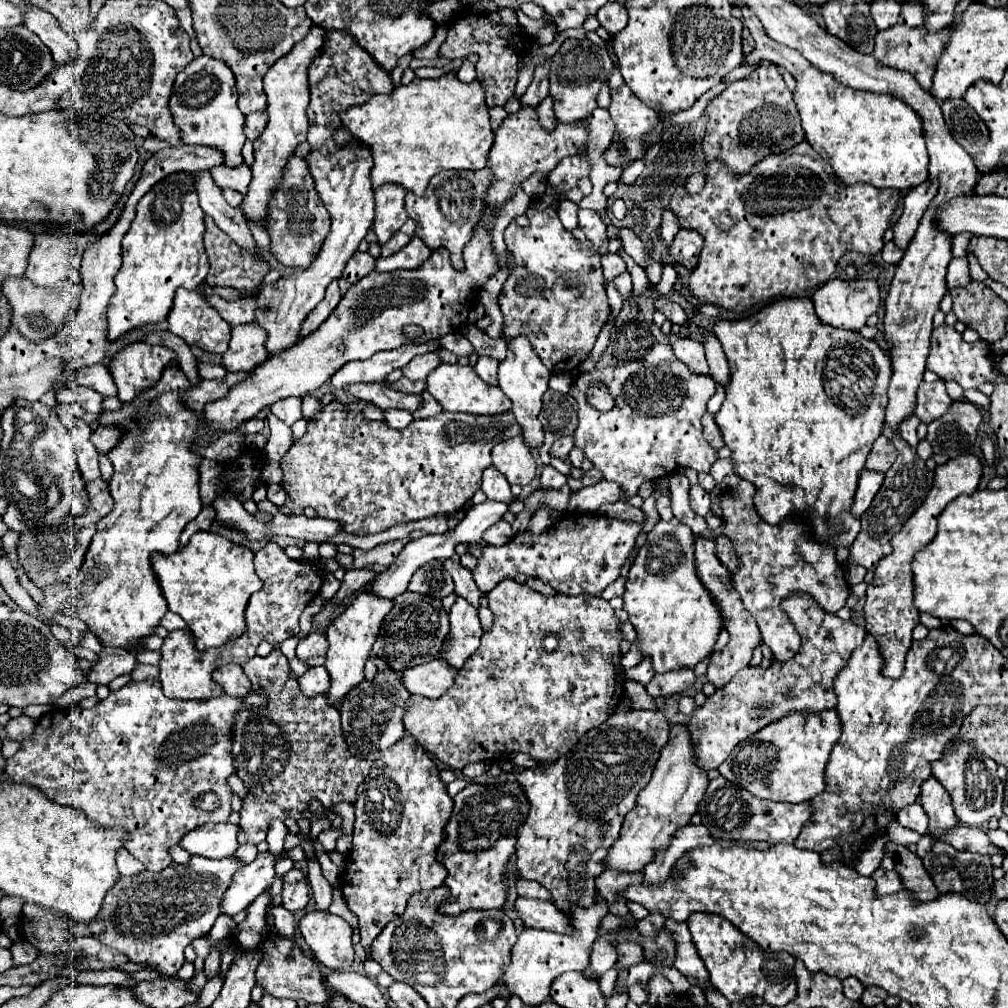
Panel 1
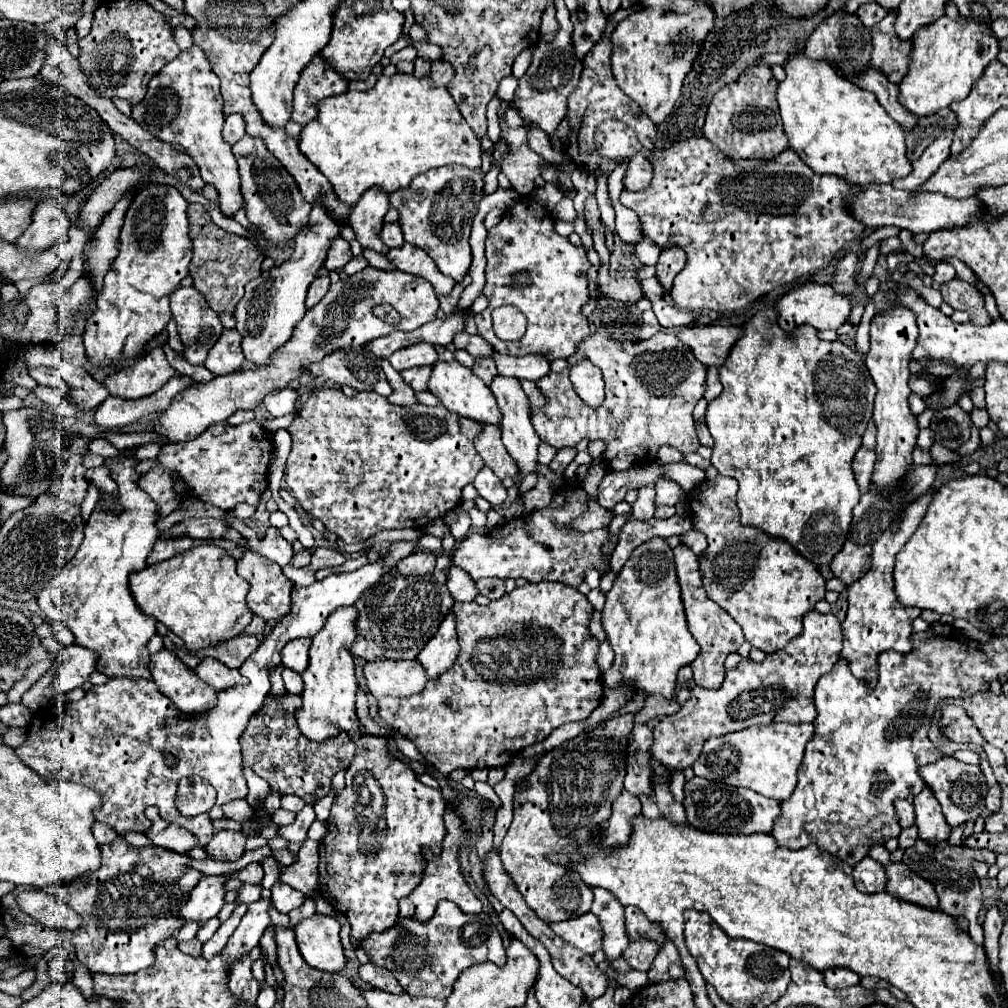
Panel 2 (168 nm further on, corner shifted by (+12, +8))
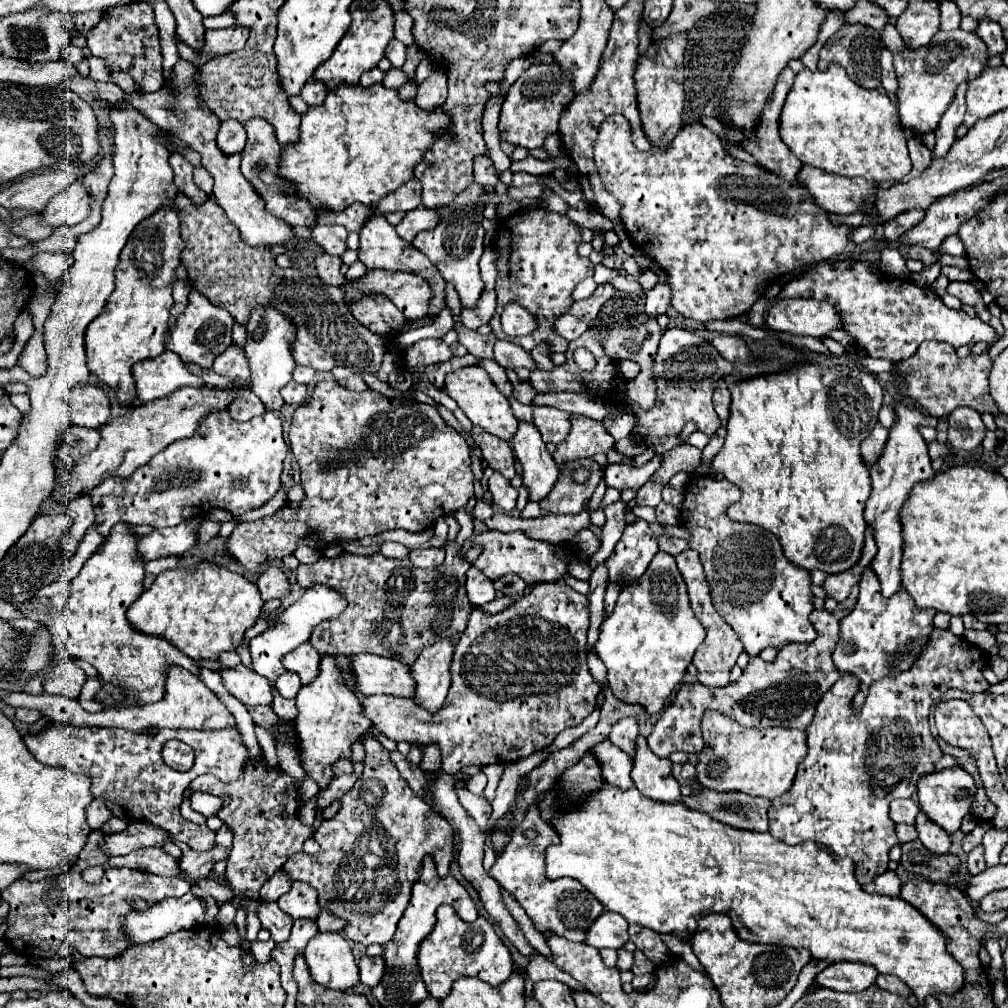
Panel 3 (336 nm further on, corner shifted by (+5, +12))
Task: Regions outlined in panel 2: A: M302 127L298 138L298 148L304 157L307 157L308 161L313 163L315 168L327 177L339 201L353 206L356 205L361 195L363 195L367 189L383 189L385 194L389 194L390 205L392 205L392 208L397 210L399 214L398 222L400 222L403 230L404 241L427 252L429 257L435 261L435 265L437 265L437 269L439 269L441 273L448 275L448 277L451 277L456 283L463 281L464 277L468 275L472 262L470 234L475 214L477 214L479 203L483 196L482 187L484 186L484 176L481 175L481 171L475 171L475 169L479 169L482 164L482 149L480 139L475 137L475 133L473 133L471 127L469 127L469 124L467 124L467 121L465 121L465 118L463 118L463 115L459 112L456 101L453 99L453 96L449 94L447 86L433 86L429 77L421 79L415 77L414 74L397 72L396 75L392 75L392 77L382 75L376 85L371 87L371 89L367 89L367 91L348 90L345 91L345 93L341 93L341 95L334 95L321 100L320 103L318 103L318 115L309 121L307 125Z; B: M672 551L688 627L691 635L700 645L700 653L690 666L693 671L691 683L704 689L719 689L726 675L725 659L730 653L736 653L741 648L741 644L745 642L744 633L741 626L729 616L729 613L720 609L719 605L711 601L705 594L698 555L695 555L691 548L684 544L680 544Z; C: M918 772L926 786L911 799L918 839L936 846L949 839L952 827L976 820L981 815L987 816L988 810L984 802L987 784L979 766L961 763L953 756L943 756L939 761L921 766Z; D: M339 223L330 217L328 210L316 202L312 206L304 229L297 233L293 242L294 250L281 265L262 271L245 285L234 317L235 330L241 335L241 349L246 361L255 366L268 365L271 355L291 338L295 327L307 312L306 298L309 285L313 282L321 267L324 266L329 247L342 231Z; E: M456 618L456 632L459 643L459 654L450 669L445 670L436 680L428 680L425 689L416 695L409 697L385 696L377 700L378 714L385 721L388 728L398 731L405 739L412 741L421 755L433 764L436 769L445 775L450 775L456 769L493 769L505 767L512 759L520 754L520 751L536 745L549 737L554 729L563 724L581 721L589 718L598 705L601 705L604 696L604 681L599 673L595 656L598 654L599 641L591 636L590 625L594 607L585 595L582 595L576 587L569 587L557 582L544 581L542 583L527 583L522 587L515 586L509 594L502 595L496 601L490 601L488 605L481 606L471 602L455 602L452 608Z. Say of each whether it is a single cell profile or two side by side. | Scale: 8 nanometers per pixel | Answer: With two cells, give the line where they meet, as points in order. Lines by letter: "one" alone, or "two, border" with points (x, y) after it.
A: two, border (474, 169), (456, 163), (437, 166), (418, 174), (407, 187), (397, 189), (389, 194)
B: one
C: two, border (926, 785), (938, 802), (944, 820), (951, 828)
D: one
E: one

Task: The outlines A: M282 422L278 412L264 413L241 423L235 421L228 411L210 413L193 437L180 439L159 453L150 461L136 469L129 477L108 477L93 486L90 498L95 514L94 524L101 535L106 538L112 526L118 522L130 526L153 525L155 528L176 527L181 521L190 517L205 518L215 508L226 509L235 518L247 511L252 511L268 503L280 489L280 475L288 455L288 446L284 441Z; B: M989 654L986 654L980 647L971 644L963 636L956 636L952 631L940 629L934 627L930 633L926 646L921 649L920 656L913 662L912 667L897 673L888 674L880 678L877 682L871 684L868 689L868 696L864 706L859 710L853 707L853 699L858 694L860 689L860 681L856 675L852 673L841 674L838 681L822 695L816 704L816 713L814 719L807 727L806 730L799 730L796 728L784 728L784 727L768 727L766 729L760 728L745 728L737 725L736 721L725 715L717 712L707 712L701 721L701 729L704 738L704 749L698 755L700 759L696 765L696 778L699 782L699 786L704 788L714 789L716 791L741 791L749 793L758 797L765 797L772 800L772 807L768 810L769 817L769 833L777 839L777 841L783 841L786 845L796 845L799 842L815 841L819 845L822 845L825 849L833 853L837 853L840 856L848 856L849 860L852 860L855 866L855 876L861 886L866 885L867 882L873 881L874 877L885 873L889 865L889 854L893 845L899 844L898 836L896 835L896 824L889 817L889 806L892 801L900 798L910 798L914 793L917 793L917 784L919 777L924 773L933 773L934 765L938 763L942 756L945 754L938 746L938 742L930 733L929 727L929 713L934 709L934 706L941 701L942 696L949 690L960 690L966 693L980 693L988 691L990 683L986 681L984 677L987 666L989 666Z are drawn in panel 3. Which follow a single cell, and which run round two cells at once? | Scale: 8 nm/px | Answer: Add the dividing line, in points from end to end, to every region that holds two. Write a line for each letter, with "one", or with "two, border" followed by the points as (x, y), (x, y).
A: one
B: two, border (805, 730), (807, 750), (798, 765), (795, 777), (787, 791), (772, 800)

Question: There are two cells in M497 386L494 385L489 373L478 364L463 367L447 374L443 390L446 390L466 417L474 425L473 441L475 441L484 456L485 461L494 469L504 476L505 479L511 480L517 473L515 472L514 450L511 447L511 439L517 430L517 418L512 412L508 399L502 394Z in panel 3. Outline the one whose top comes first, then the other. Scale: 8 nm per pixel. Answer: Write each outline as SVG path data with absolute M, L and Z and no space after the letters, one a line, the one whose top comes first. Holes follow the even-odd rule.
M475 364L448 373L443 390L446 390L449 397L464 411L474 427L482 428L482 430L488 431L500 439L511 442L513 434L516 434L517 418L512 412L508 399L496 387L489 373L483 367Z
M475 427L472 433L473 441L479 445L482 455L491 469L501 473L508 480L517 475L514 470L515 452L511 447L511 442L500 439L482 428Z

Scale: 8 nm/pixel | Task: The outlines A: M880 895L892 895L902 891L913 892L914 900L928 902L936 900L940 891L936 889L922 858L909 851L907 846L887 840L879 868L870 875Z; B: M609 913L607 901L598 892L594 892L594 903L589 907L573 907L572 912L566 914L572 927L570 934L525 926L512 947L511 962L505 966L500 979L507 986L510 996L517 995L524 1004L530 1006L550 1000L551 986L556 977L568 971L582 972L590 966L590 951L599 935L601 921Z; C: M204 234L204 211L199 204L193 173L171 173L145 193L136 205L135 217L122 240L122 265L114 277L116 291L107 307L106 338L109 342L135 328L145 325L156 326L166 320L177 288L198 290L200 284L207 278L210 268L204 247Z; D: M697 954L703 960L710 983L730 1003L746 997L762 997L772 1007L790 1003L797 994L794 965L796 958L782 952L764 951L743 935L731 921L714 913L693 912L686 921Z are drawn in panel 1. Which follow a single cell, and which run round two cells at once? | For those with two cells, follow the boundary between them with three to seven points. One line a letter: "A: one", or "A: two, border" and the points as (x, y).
A: two, border (879, 866), (893, 869), (900, 877), (903, 887)
B: one
C: one
D: one

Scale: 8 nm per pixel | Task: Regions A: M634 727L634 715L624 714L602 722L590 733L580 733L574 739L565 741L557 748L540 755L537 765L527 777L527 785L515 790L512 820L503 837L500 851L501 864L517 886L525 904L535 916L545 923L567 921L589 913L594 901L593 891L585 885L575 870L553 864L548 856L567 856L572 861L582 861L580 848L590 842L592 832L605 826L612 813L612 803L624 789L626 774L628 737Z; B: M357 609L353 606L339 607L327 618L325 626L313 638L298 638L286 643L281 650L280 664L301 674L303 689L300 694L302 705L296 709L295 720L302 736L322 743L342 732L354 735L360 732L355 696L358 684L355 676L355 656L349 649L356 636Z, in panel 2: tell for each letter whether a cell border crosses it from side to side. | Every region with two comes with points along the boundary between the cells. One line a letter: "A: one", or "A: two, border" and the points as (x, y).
A: one
B: two, border (312, 638), (307, 652), (308, 664), (302, 674)

